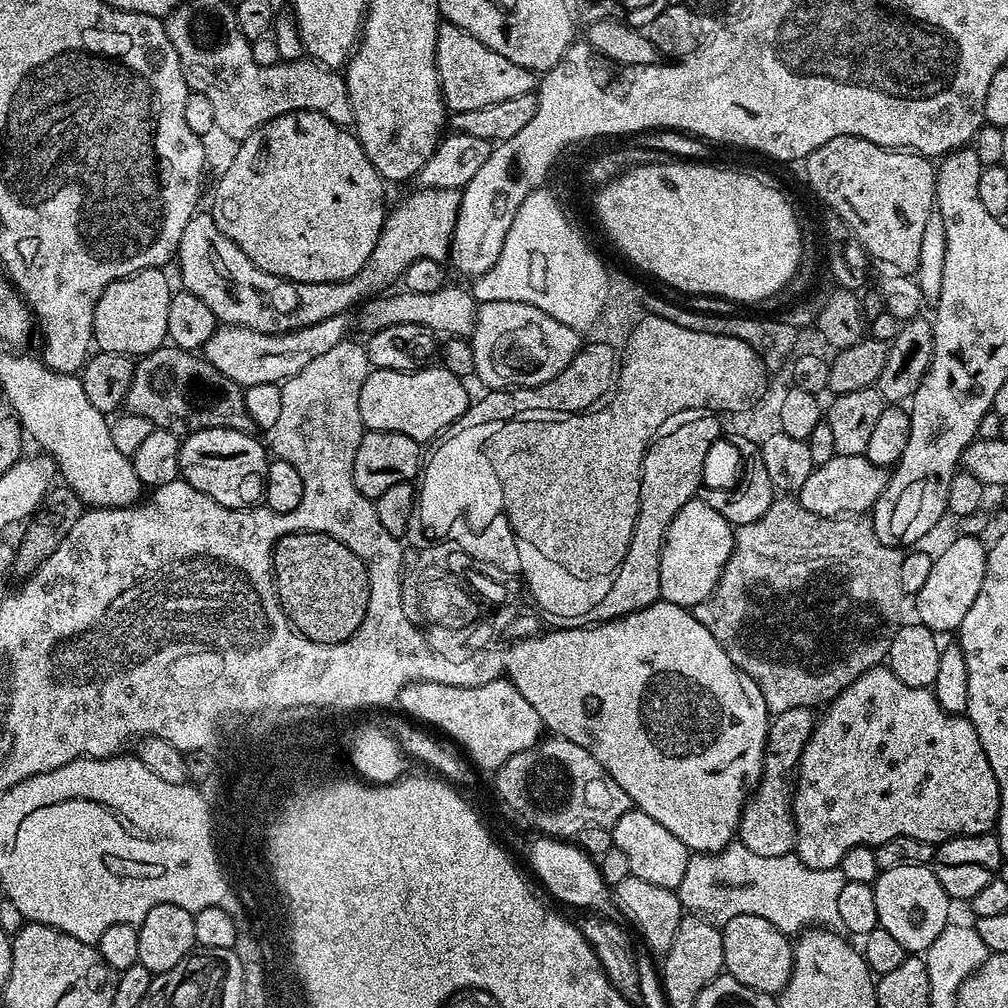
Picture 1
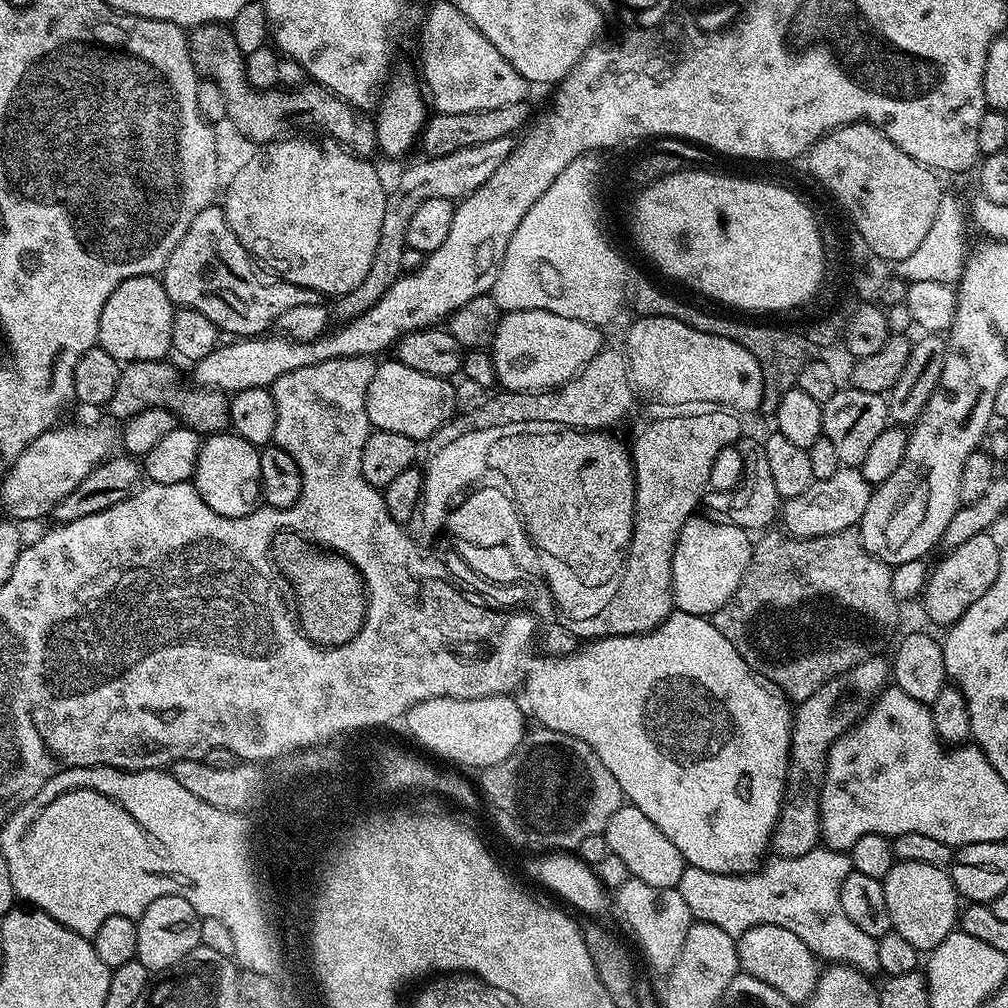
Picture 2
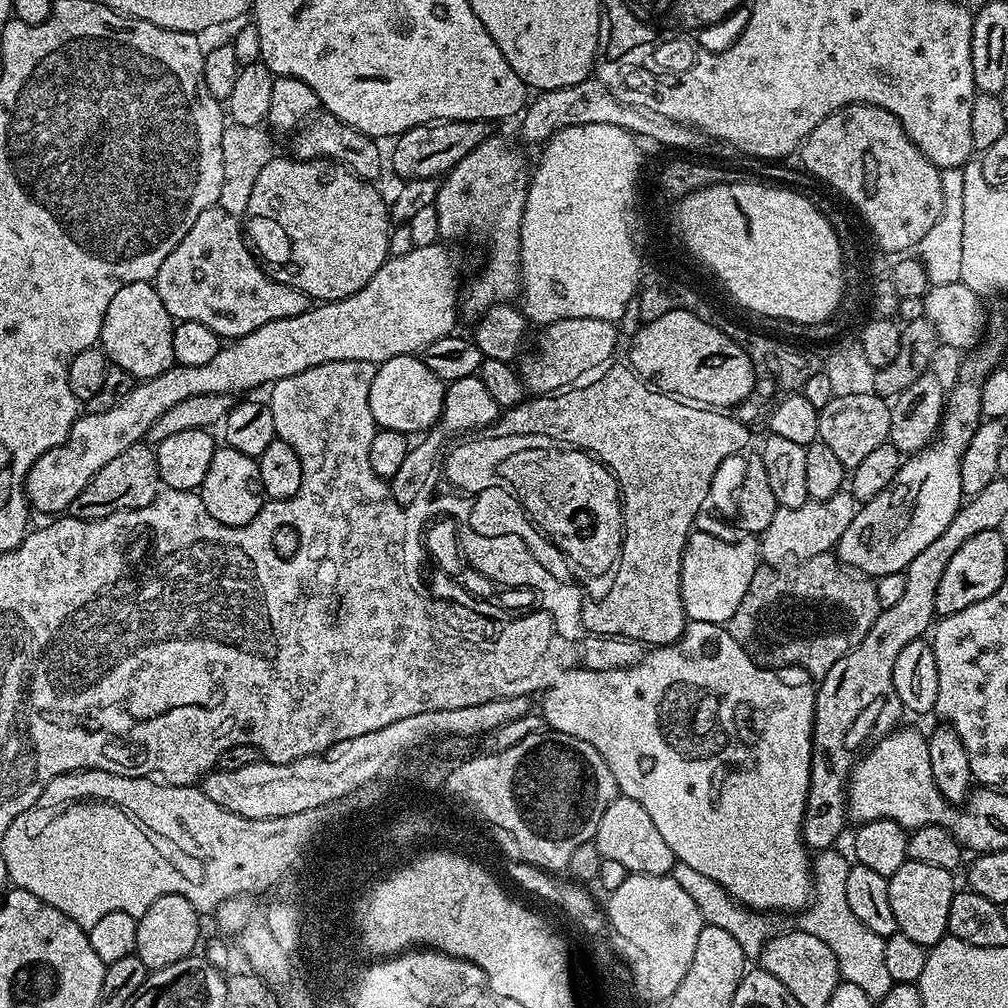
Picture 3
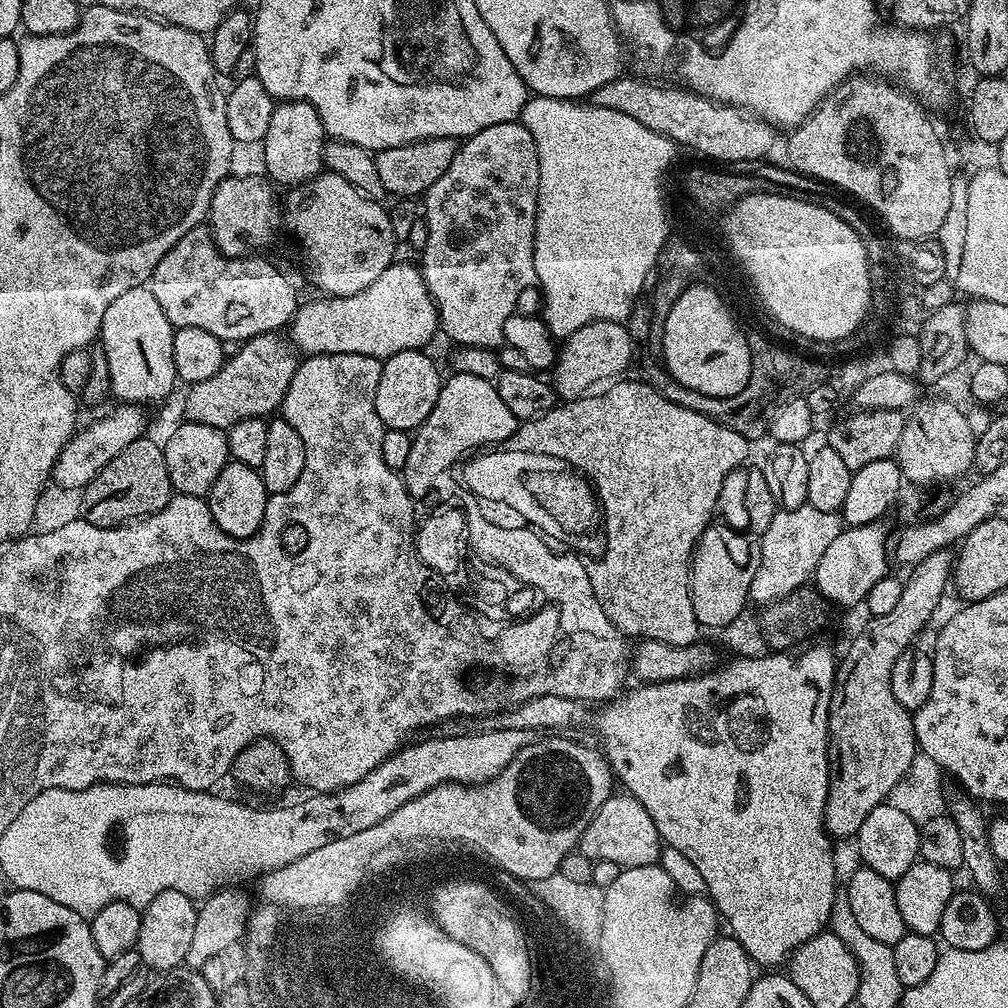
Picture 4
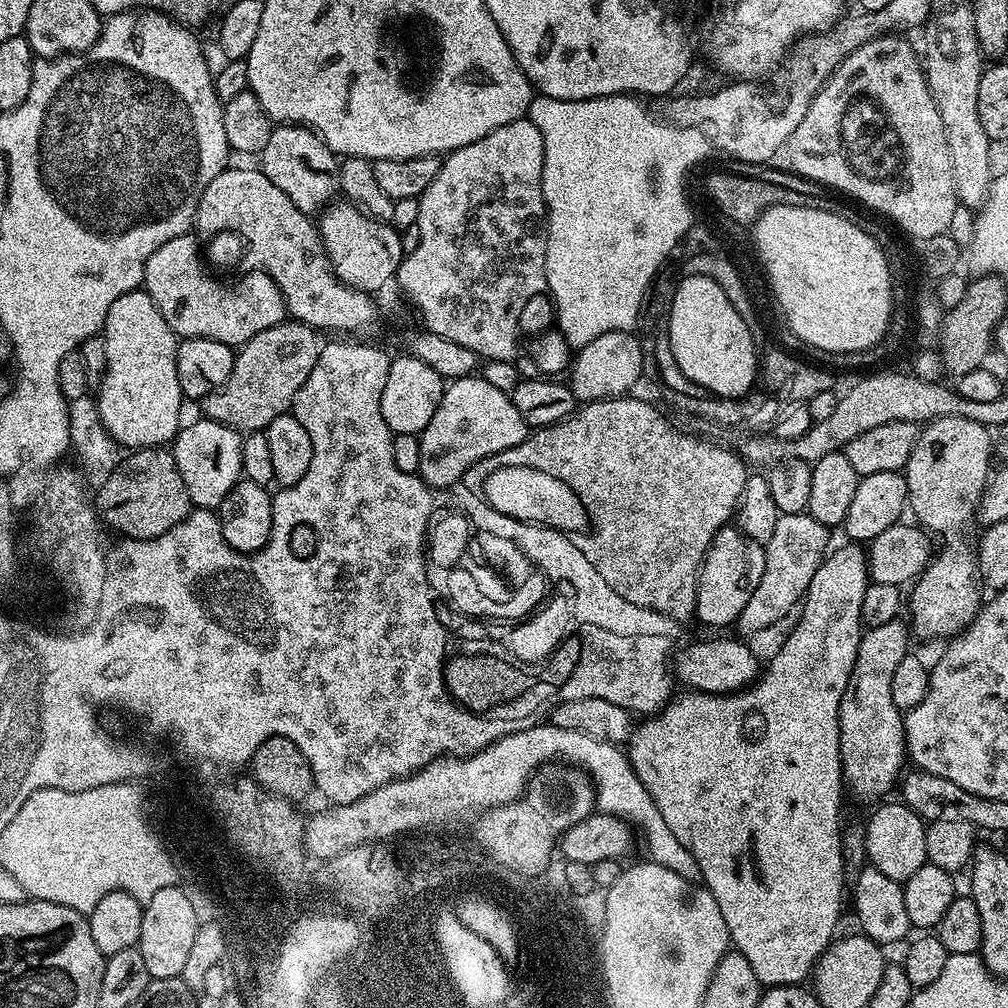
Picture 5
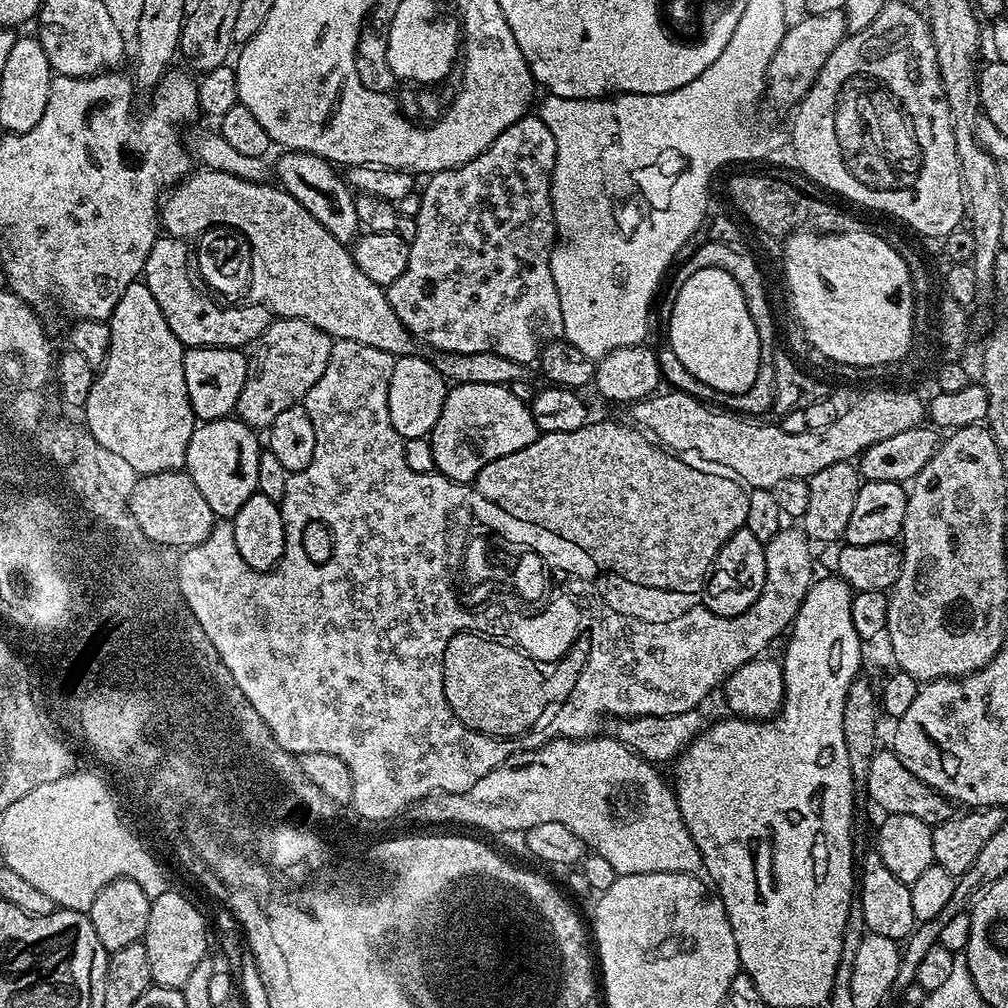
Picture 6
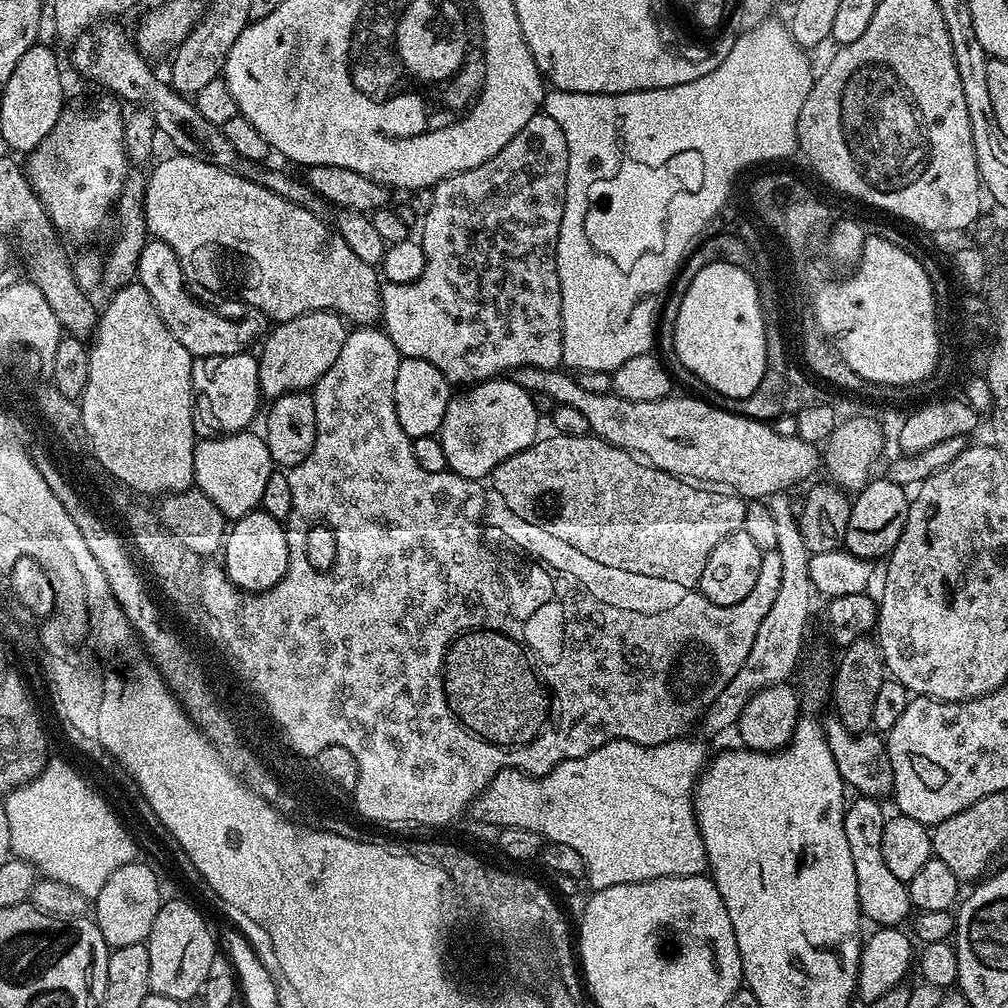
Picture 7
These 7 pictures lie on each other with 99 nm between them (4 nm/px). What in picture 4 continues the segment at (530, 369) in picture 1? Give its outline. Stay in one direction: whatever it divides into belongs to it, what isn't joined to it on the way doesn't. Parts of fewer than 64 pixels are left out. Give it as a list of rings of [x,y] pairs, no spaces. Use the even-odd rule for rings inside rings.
[[[595,320],[567,336],[559,345],[554,365],[554,389],[561,401],[578,400],[581,396],[591,393],[597,386],[623,373],[620,371],[631,362],[632,356],[634,357],[634,336],[624,327],[619,320]]]

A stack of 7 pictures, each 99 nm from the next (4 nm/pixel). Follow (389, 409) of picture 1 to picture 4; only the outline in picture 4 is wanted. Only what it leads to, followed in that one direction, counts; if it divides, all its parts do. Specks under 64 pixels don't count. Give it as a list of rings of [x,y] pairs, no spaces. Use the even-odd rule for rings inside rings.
[[[415,348],[402,350],[383,361],[382,378],[376,391],[376,413],[382,418],[385,429],[397,428],[411,433],[419,428],[425,418],[434,410],[442,383],[442,375],[436,364],[427,356],[427,351]]]

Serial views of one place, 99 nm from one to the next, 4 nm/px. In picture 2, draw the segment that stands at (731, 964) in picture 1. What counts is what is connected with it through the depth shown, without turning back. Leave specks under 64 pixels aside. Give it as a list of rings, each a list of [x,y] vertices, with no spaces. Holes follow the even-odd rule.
[[[759,924],[746,930],[736,940],[736,954],[743,975],[758,978],[758,982],[766,982],[766,986],[774,986],[774,990],[778,990],[778,994],[782,994],[782,998],[786,998],[793,1006],[807,1005],[817,981],[820,980],[822,968],[818,963],[818,957],[810,951],[806,942],[802,942],[802,938],[798,938],[798,934],[782,926]]]

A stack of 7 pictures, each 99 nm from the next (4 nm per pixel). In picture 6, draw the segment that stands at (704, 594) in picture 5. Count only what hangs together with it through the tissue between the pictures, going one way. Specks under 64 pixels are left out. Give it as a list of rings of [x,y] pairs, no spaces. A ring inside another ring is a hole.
[[[745,526],[737,530],[718,550],[712,563],[708,579],[702,589],[703,607],[714,616],[737,616],[742,614],[762,594],[762,586],[766,582],[766,558],[764,544],[750,534]]]

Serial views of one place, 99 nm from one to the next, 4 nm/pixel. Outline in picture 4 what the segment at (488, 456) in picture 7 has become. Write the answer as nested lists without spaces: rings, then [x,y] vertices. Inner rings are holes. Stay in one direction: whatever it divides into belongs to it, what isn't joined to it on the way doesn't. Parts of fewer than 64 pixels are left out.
[[[461,372],[449,377],[449,380],[447,377],[441,383],[434,410],[430,410],[428,417],[420,423],[412,436],[410,455],[406,458],[402,475],[406,490],[414,498],[421,498],[420,496],[426,494],[428,496],[438,478],[449,475],[453,471],[451,468],[456,463],[459,465],[469,454],[485,446],[503,445],[516,433],[518,427],[517,418],[502,402],[497,385],[493,381],[474,378],[474,374]]]

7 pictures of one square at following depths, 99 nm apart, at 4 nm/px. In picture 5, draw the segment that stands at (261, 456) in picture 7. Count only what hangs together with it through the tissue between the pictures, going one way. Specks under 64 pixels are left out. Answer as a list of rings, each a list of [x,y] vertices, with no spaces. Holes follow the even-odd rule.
[[[207,418],[185,423],[170,444],[178,474],[186,486],[189,501],[196,508],[219,509],[230,490],[242,479],[242,436],[235,428]]]

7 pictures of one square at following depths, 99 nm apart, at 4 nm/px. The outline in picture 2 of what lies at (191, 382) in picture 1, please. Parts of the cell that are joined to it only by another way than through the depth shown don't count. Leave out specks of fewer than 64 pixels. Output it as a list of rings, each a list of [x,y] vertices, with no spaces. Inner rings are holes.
[[[134,360],[125,363],[120,369],[118,386],[114,386],[114,394],[108,399],[106,411],[119,422],[127,422],[138,414],[145,406],[170,408],[183,427],[193,428],[201,434],[215,434],[229,427],[228,409],[230,400],[225,393],[216,388],[191,386],[184,388],[176,396],[176,368],[162,360]]]

